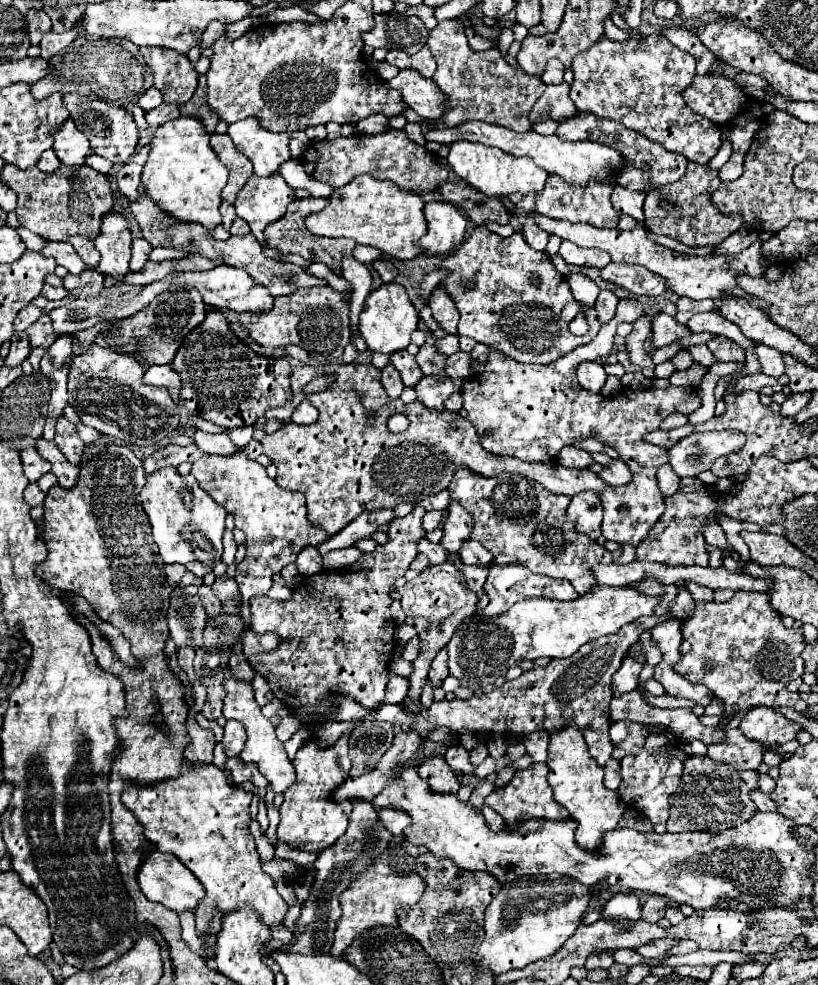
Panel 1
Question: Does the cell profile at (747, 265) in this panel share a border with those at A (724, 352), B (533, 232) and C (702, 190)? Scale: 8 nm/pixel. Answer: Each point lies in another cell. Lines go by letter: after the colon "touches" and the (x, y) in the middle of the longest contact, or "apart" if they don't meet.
A: apart
B: touches (539, 226)
C: touches (643, 212)

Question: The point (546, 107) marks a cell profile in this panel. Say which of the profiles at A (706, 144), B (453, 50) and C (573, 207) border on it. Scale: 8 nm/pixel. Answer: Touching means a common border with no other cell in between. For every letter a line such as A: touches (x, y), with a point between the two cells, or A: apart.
A: touches (572, 100)
B: touches (533, 105)
C: apart

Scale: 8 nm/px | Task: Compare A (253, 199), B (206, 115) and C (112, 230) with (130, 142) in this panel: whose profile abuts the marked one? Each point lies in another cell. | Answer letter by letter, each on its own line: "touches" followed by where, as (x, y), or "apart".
A: apart
B: apart
C: apart

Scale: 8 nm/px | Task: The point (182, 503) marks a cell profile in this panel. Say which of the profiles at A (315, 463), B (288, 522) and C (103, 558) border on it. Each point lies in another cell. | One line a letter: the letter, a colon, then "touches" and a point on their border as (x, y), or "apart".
A: apart
B: touches (206, 493)
C: touches (149, 521)

